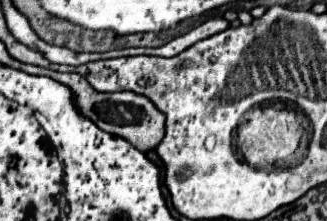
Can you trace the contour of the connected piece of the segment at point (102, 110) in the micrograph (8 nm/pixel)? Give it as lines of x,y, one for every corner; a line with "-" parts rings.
112,92
106,94
106,98
74,98
74,106
100,130
132,142
140,152
156,148
164,138
164,114
146,96
138,96
134,92

